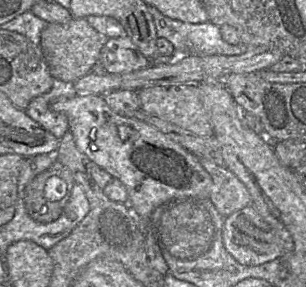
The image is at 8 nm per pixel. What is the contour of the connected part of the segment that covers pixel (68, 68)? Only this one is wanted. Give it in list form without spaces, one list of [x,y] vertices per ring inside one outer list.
[[[72,18],[66,24],[49,24],[43,31],[41,49],[54,79],[73,82],[92,72],[100,62],[101,52],[108,38],[94,29],[86,18]]]

